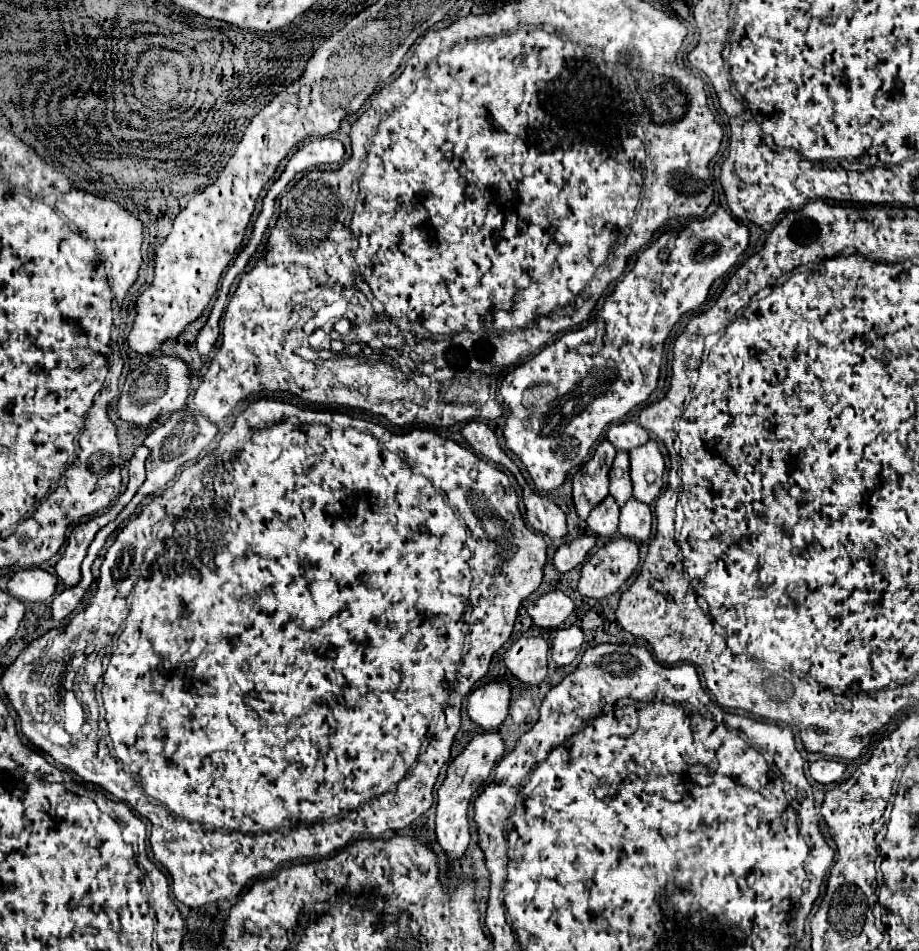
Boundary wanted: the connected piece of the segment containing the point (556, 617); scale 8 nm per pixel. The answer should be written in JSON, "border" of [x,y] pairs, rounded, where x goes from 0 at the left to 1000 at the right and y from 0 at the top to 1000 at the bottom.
{"border":[[[600,621],[578,634],[573,645],[587,661],[606,661],[624,645],[624,640],[626,636],[615,624]]]}

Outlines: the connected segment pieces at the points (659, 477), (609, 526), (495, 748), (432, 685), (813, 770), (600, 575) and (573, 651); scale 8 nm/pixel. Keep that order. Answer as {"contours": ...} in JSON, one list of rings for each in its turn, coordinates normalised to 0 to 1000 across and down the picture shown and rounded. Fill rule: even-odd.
{"contours":[[[[713,464],[702,466],[684,474],[687,481],[687,506],[689,506],[689,523],[697,525],[697,529],[711,529],[719,521],[721,512],[721,478]]],[[[665,521],[643,537],[639,552],[647,563],[656,565],[667,565],[674,558],[674,531]]],[[[526,771],[517,773],[506,790],[489,804],[484,821],[478,830],[476,840],[476,886],[486,897],[486,907],[493,910],[506,899],[510,889],[510,863],[508,863],[508,849],[517,832],[521,832],[534,817],[539,802],[547,796],[550,785],[543,771]]],[[[295,420],[277,422],[277,424],[273,424],[258,438],[256,447],[240,460],[240,464],[236,466],[236,470],[230,476],[225,476],[223,481],[219,481],[210,489],[201,491],[193,499],[193,504],[175,521],[166,523],[164,529],[156,533],[156,539],[151,544],[147,544],[145,548],[140,548],[132,556],[129,565],[125,567],[125,571],[114,581],[114,590],[110,594],[110,607],[108,607],[108,613],[106,613],[106,624],[99,628],[99,634],[95,636],[95,640],[86,642],[71,659],[69,657],[60,659],[51,668],[47,668],[45,672],[40,672],[34,678],[29,678],[21,687],[21,691],[5,703],[5,708],[1,712],[3,725],[8,729],[8,735],[12,737],[12,741],[16,743],[16,748],[21,752],[23,769],[32,777],[32,781],[36,781],[42,790],[60,796],[62,802],[66,802],[66,804],[75,807],[77,811],[82,811],[90,821],[112,828],[125,840],[143,846],[153,859],[164,863],[164,893],[166,893],[169,903],[173,907],[177,907],[180,914],[186,918],[188,941],[190,941],[193,947],[201,950],[203,954],[219,954],[219,952],[234,950],[234,947],[240,947],[240,945],[258,945],[273,924],[280,924],[284,920],[297,918],[301,914],[301,910],[306,910],[306,907],[314,907],[319,903],[356,901],[356,899],[373,893],[384,882],[391,882],[391,880],[415,880],[419,874],[441,872],[458,855],[462,855],[471,846],[471,836],[469,836],[471,825],[476,821],[476,815],[478,815],[480,807],[489,800],[489,790],[491,790],[495,771],[499,769],[502,737],[504,737],[506,731],[510,731],[515,720],[528,712],[528,708],[532,703],[532,697],[534,697],[534,691],[554,674],[567,634],[580,621],[584,621],[587,615],[589,615],[589,603],[591,603],[591,594],[595,590],[595,573],[593,573],[591,565],[582,563],[571,552],[571,548],[569,548],[569,544],[565,539],[563,529],[565,527],[563,527],[560,514],[556,512],[554,502],[552,502],[550,495],[532,489],[528,483],[517,478],[513,472],[502,470],[499,466],[495,466],[491,462],[478,460],[472,453],[448,451],[439,457],[425,457],[423,453],[412,451],[406,445],[399,445],[397,451],[362,449],[358,445],[345,445],[345,432],[323,430],[321,426],[306,424],[306,422],[295,422]],[[71,756],[88,756],[88,764],[92,764],[92,769],[84,769],[84,773],[79,773],[79,777],[75,781],[64,783],[66,777],[58,775],[58,771],[55,771],[55,777],[53,777],[53,769],[58,769],[58,762],[71,760]],[[169,815],[175,817],[173,832],[164,823],[164,817],[169,817]]],[[[891,798],[880,807],[882,817],[893,825],[915,821],[917,811],[919,811],[919,804],[915,800],[902,800],[902,798]]],[[[674,565],[654,575],[632,596],[628,621],[641,630],[658,630],[674,621],[695,596],[695,575],[682,565]]],[[[630,659],[608,661],[600,676],[600,691],[608,701],[621,699],[634,678],[634,664]]]]}

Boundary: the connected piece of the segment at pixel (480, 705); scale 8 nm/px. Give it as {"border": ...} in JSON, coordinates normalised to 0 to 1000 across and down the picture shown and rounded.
{"border":[[[547,716],[530,718],[517,725],[508,735],[508,752],[513,760],[526,769],[541,769],[552,754],[556,722]]]}

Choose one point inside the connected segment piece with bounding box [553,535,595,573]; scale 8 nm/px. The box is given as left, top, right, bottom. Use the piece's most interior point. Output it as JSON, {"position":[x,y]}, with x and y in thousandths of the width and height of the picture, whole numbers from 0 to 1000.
{"position":[617,586]}

